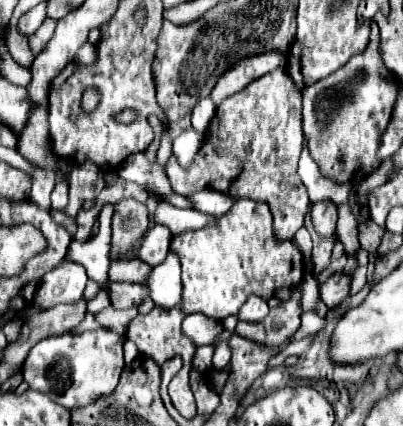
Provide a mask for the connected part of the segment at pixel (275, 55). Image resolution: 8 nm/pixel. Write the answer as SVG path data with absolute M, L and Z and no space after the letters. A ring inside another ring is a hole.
M270 50L266 54L256 54L256 56L238 60L218 78L216 86L212 88L210 96L212 96L214 104L218 106L218 102L222 102L222 98L226 98L226 94L234 94L234 90L242 90L242 86L246 86L254 78L260 78L268 72L274 72L276 68L286 66L286 58L288 58L286 52Z

